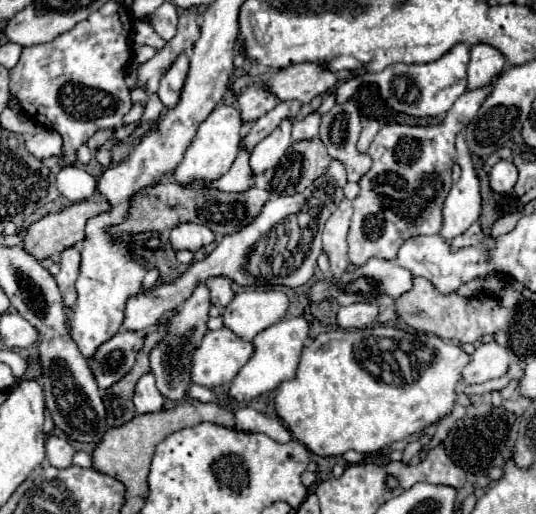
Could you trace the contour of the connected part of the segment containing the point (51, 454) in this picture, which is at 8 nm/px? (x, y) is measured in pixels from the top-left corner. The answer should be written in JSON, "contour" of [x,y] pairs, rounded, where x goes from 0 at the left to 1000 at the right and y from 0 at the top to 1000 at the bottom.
{"contour":[[[93,846],[90,858],[86,858],[86,885],[90,885],[93,905],[101,905],[108,912],[119,912],[119,909],[127,909],[134,901],[138,870],[123,854]]]}

